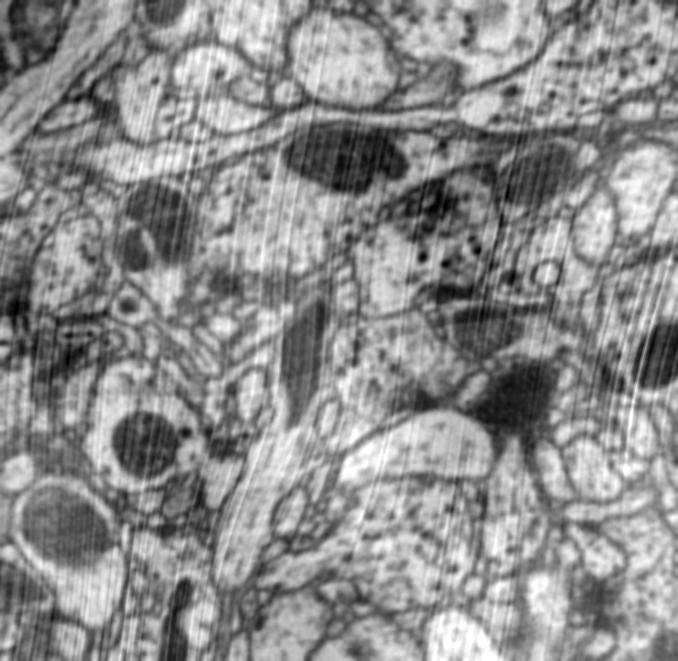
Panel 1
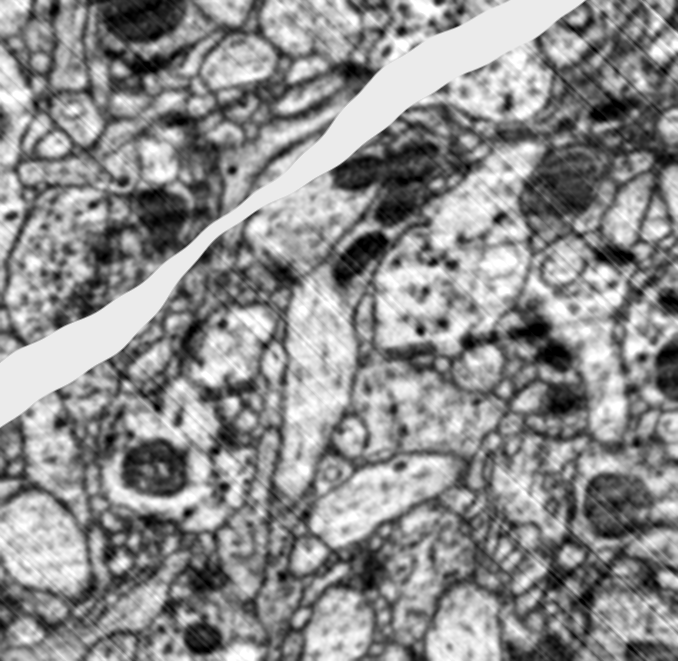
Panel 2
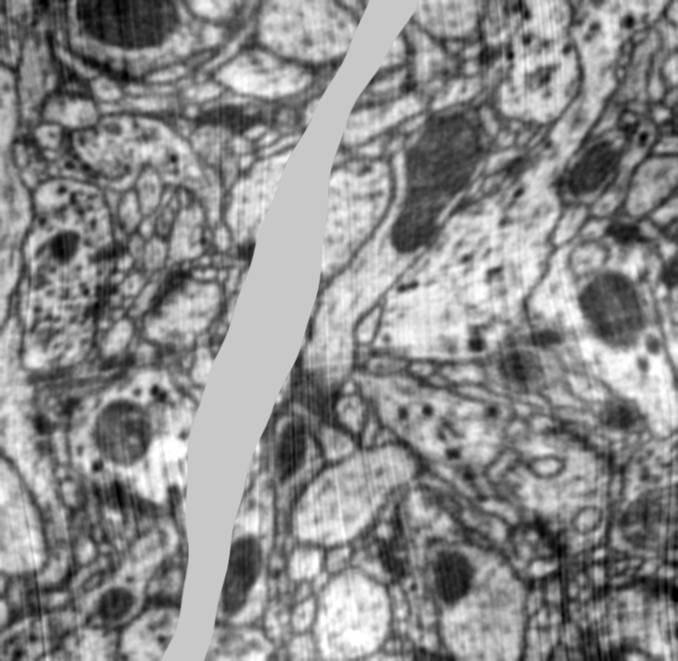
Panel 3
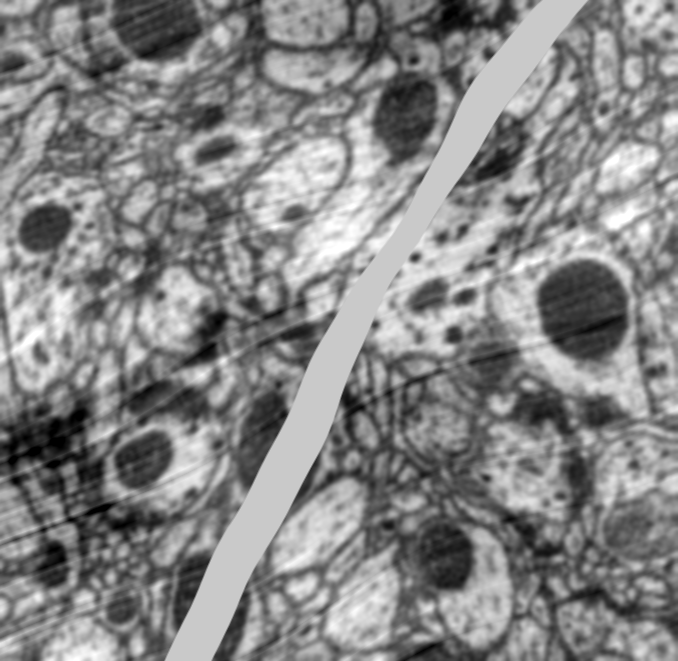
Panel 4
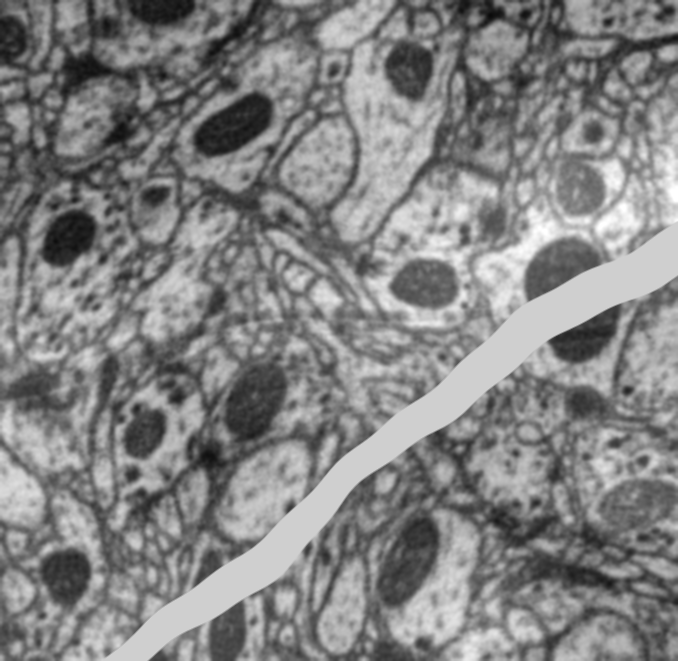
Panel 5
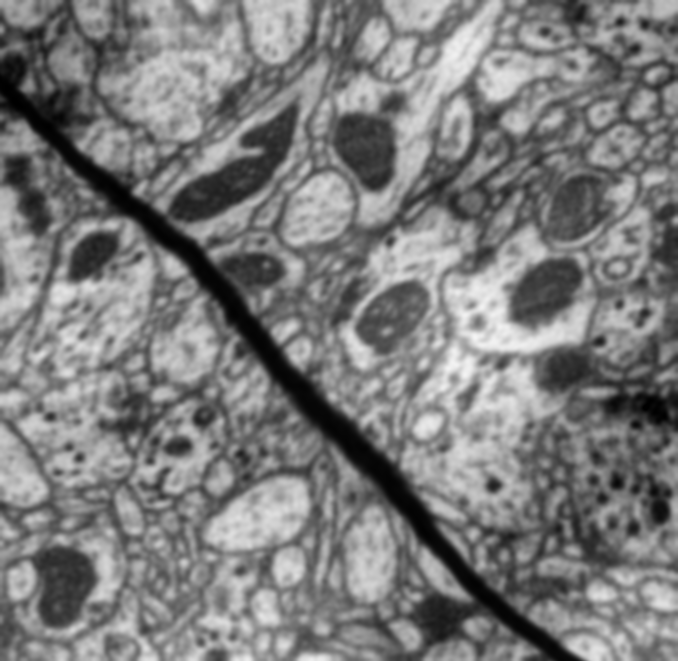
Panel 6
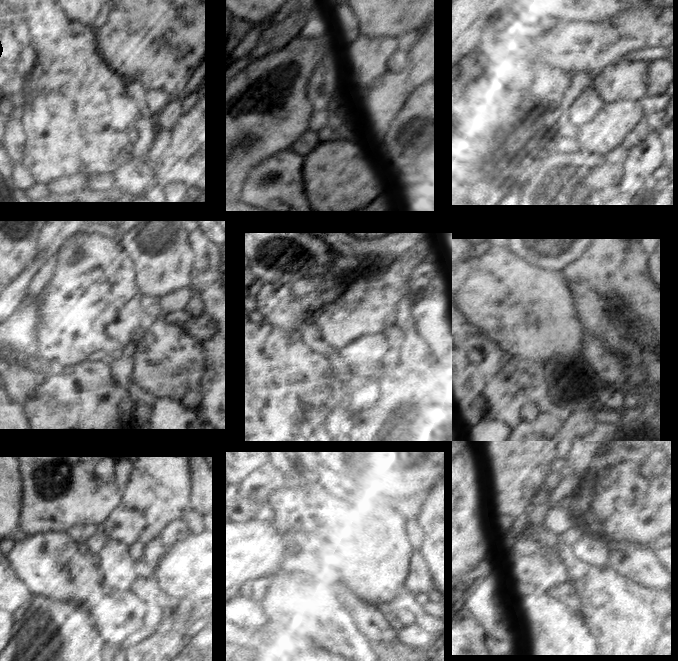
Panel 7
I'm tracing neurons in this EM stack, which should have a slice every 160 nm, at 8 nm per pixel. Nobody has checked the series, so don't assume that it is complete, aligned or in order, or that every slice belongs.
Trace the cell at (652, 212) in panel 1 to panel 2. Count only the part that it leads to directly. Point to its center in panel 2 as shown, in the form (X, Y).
(655, 226)

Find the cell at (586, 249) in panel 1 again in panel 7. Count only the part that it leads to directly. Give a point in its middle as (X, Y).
(612, 125)

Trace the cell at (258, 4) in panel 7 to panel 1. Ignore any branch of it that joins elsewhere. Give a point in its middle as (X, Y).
(340, 60)

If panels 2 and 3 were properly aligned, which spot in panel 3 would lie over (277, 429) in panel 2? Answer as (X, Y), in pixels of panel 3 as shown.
(286, 404)

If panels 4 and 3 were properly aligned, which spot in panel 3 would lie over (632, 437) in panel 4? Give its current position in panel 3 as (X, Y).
(664, 436)

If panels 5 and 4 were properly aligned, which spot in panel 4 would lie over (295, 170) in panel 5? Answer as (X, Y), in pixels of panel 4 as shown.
(275, 186)

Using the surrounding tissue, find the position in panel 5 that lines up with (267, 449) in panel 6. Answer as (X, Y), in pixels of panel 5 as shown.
(240, 428)

